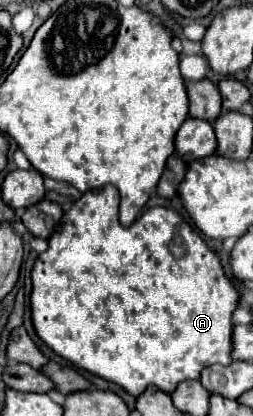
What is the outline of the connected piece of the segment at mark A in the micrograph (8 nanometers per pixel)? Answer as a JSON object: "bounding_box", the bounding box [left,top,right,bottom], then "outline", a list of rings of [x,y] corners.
{"bounding_box":[31,186,237,396],"outline":[[[103,186],[97,190],[89,190],[83,196],[79,196],[71,210],[63,214],[61,222],[57,224],[57,230],[53,232],[53,236],[49,238],[49,248],[37,256],[33,270],[31,270],[31,282],[33,282],[33,290],[31,290],[31,320],[33,320],[33,328],[37,332],[37,336],[61,358],[69,360],[73,366],[87,370],[95,376],[101,376],[117,386],[121,386],[127,394],[131,396],[139,396],[149,384],[157,386],[159,390],[165,392],[173,392],[177,388],[177,384],[181,380],[197,380],[201,370],[211,366],[211,364],[223,364],[227,366],[231,362],[231,314],[237,308],[237,290],[233,288],[233,284],[227,280],[227,276],[223,274],[223,268],[217,260],[217,256],[205,246],[205,242],[201,240],[199,232],[187,224],[177,212],[169,210],[169,208],[151,208],[147,210],[141,218],[137,218],[131,226],[121,226],[119,222],[119,194],[115,186]]]}

